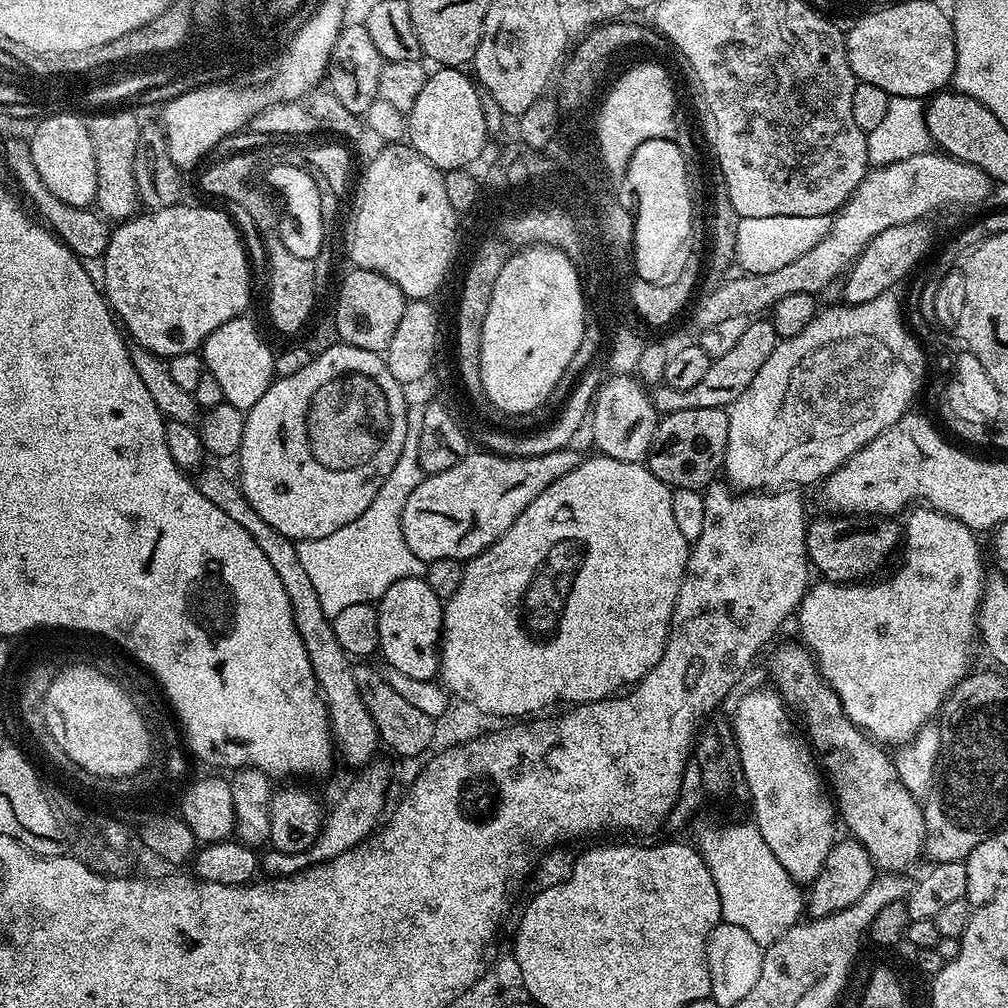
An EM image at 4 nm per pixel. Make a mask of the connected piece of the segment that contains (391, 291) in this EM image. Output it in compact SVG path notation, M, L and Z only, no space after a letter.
M368 268L358 274L351 274L347 277L339 305L334 309L337 337L343 343L358 346L362 350L381 354L387 352L390 338L394 338L394 330L398 330L398 322L402 322L407 301L398 286L384 275L378 275Z

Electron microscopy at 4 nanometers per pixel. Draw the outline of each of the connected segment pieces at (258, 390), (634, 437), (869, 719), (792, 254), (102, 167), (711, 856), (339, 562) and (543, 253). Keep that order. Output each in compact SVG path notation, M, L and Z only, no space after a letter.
M247 315L236 316L230 322L218 326L218 330L214 330L214 334L207 336L202 345L206 371L214 374L214 379L218 382L218 386L222 386L222 394L225 401L241 410L252 408L254 402L258 402L258 398L262 398L262 394L266 394L266 390L272 385L276 370L273 349L268 349L268 344L260 337L260 332L256 329L255 322L248 319Z
M632 374L609 375L600 385L590 409L592 440L599 455L631 464L639 464L647 457L656 433L658 413L653 397L644 391L645 385Z
M916 506L907 513L908 521L902 524L902 555L900 565L889 574L885 580L873 579L871 582L853 582L850 584L834 584L831 582L813 583L800 601L798 617L800 616L800 636L805 648L816 657L816 664L824 676L825 682L836 691L846 714L852 722L868 733L873 740L881 745L901 746L913 741L920 735L924 724L932 715L939 713L944 707L944 700L951 694L959 680L968 675L972 664L972 647L978 644L978 617L980 614L980 599L984 593L984 560L980 557L980 544L977 533L958 522L944 512L937 512L927 506Z
M779 216L778 218L746 218L737 222L737 246L735 263L745 273L757 276L770 274L770 270L779 270L782 266L790 266L794 258L802 258L806 250L814 250L818 242L828 233L830 220L826 216Z
M100 110L95 114L97 116L89 115L87 117L88 129L90 130L90 142L94 142L94 162L96 163L96 169L98 170L98 186L96 187L96 199L94 201L95 211L108 222L123 222L125 220L132 219L133 216L137 215L138 207L136 203L139 202L140 196L136 193L136 164L138 165L138 149L140 146L140 130L142 127L142 121L135 116L132 112L110 112L114 110Z
M753 823L748 824L722 824L720 826L708 826L698 832L697 849L708 864L714 884L718 888L721 919L730 925L742 927L750 934L754 942L760 947L768 947L778 940L790 928L796 924L804 912L804 894L797 882L785 867L775 858L770 846Z
M425 378L419 380L416 384L407 385L408 429L406 430L406 442L402 446L402 454L398 458L398 462L394 462L394 470L390 470L390 475L386 477L386 482L382 482L382 490L378 490L374 502L370 502L370 506L366 506L366 510L362 510L362 514L358 514L358 518L354 518L354 522L342 526L342 530L334 530L334 534L326 534L326 538L302 540L296 544L296 549L298 550L298 562L302 562L303 568L306 569L306 575L310 578L311 584L314 585L314 591L318 593L318 602L322 602L322 610L329 618L337 616L342 610L346 610L346 606L358 606L359 604L371 604L380 601L382 594L386 594L386 590L390 590L390 586L394 586L394 582L402 582L402 578L410 578L411 576L423 577L425 575L425 561L420 560L418 554L414 554L414 550L410 550L410 546L406 546L406 538L402 538L402 510L406 510L406 498L410 498L410 494L420 485L421 480L425 477L424 470L422 466L419 465L418 448L420 435L422 434L424 408L434 400L434 394L432 394L432 391L434 391L435 388L436 384L432 381L432 378Z
M524 247L509 255L506 266L502 266L502 274L498 274L498 282L494 282L494 298L490 298L492 308L486 310L486 322L482 326L480 373L487 403L505 412L505 417L524 416L541 408L562 378L583 338L582 291L580 276L571 258L558 248Z

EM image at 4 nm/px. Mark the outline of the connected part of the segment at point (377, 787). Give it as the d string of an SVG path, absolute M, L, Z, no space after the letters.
M374 762L365 769L365 772L357 773L355 776L357 777L343 792L334 809L329 809L320 835L306 851L298 854L286 854L275 850L264 850L259 853L258 868L261 873L264 872L265 877L293 876L295 872L301 872L312 868L314 865L330 861L331 858L336 858L338 854L345 853L346 850L360 844L376 830L383 817L382 812L386 802L384 794L388 786L388 770L379 762Z

